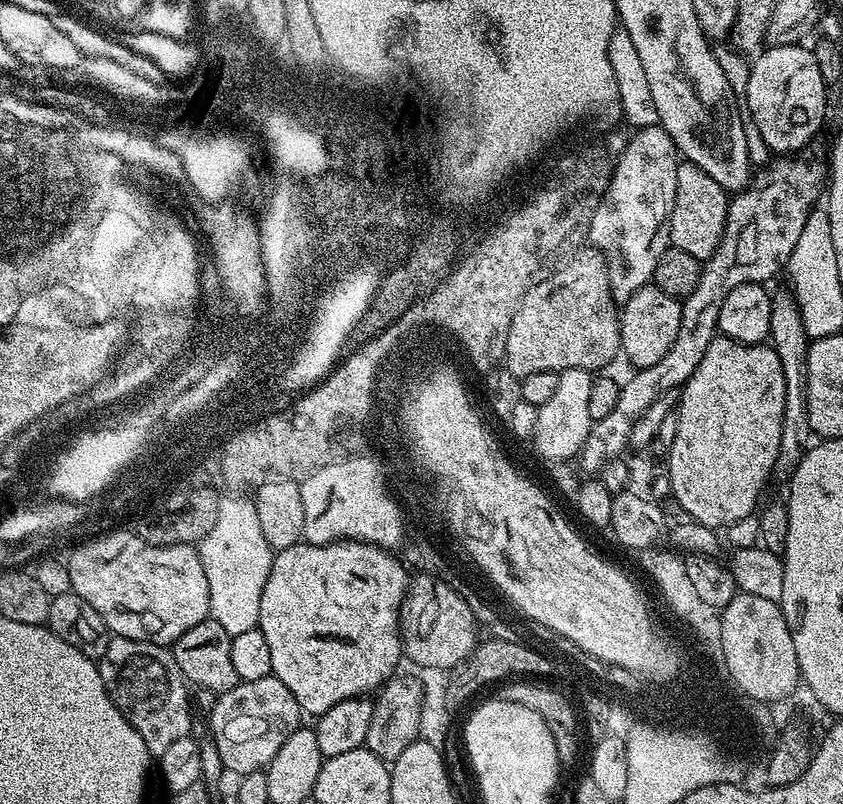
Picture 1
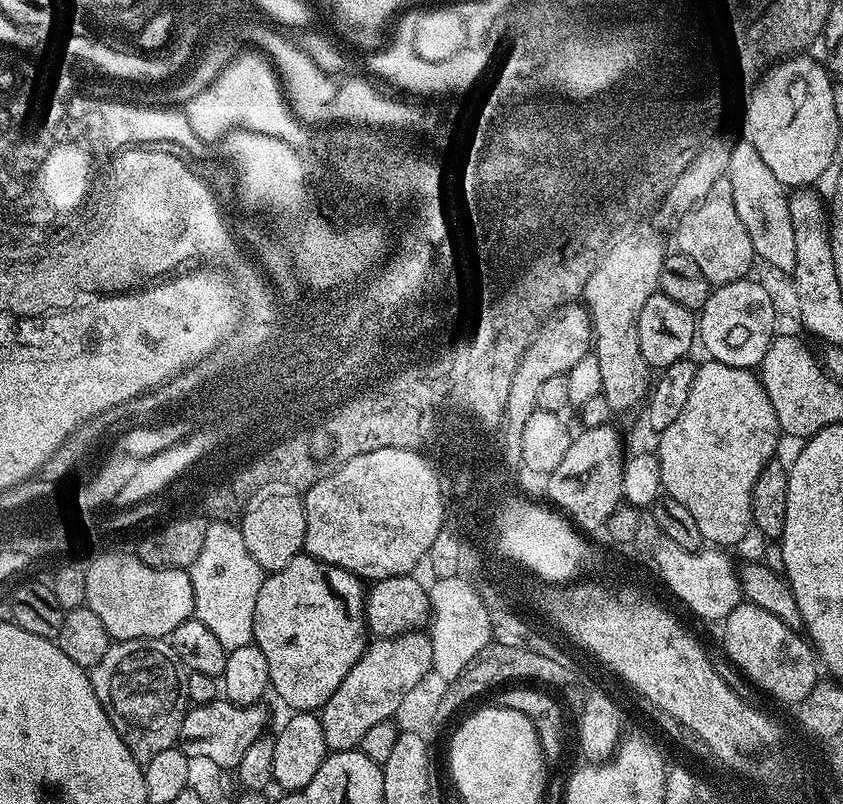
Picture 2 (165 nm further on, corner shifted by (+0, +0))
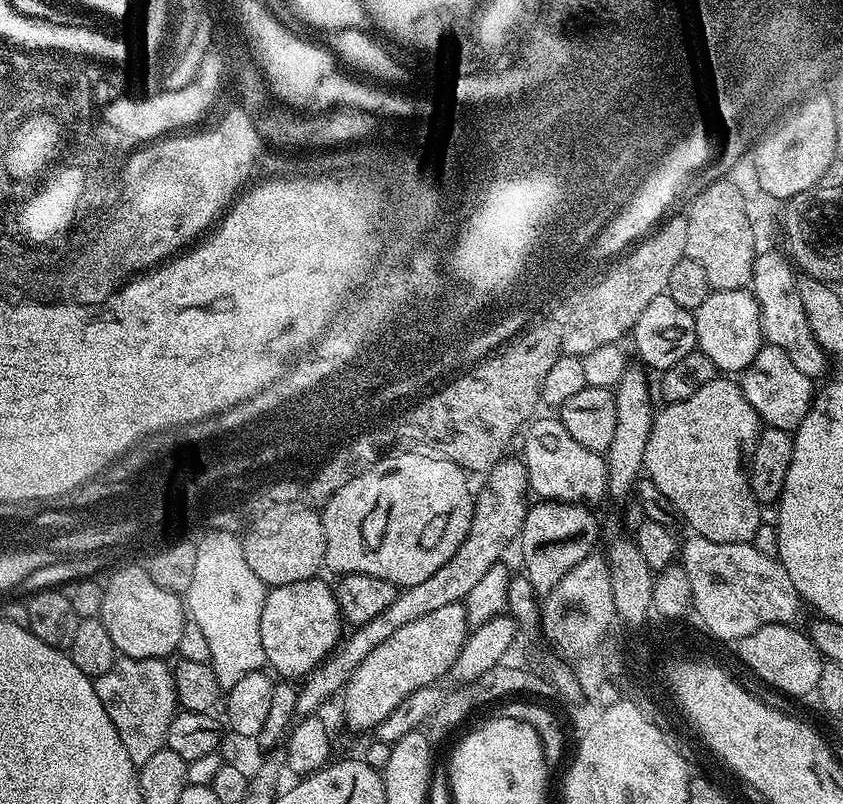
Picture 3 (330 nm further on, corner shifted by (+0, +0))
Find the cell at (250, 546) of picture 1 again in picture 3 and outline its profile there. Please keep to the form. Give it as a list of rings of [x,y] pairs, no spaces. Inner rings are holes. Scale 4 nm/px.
[[[209,532],[196,544],[194,579],[186,593],[186,612],[191,623],[198,625],[210,641],[210,663],[221,689],[230,689],[246,674],[265,667],[260,633],[265,595],[266,585],[246,562],[241,537]]]

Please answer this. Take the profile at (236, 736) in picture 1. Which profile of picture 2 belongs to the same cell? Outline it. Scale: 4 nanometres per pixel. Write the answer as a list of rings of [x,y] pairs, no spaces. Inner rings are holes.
[[[223,698],[209,704],[189,707],[180,727],[180,740],[185,756],[201,755],[216,762],[223,770],[236,770],[250,744],[265,735],[268,712],[260,704],[243,708]]]

